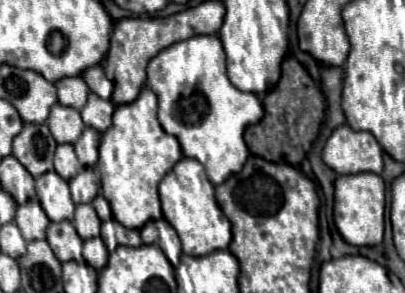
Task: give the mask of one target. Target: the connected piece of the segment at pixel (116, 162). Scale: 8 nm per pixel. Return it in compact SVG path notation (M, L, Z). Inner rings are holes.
M144 88L134 102L116 106L112 126L102 132L100 160L96 164L102 176L102 194L112 208L112 216L126 228L138 230L146 222L162 216L158 184L162 176L182 158L178 140L162 130L156 110L156 94L150 88Z

